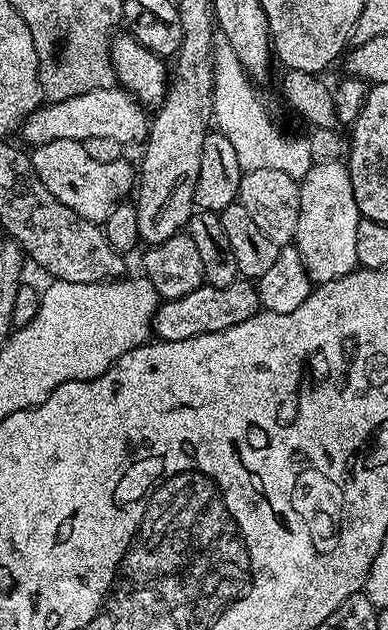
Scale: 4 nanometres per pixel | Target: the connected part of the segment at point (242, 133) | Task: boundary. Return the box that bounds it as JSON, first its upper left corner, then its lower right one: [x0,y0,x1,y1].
[212,31,311,181]

